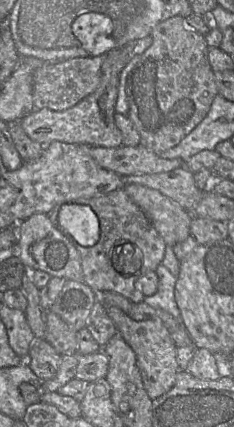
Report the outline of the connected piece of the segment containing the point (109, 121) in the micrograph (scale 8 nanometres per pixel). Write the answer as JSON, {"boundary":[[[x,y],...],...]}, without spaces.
{"boundary":[[[115,48],[105,54],[101,67],[101,80],[98,88],[73,107],[64,111],[48,108],[33,110],[22,118],[25,133],[34,141],[47,145],[53,141],[72,144],[87,144],[92,147],[116,148],[123,146],[123,135],[115,123],[115,104],[118,97],[118,84],[122,69],[130,56],[122,48]]]}

